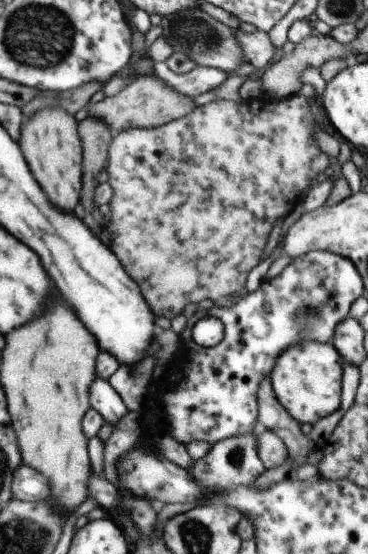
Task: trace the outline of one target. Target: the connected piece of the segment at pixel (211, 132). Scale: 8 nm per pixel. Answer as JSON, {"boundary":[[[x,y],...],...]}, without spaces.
{"boundary":[[[295,93],[283,99],[258,97],[254,100],[240,102],[218,99],[198,106],[185,117],[171,121],[169,124],[152,129],[130,128],[112,135],[104,167],[109,180],[106,183],[112,188],[112,197],[109,201],[111,216],[106,227],[109,242],[111,242],[109,246],[119,258],[119,262],[122,263],[127,274],[131,274],[131,279],[138,283],[150,309],[155,310],[155,316],[163,316],[163,318],[172,320],[189,302],[197,304],[205,299],[214,301],[222,298],[225,300],[229,296],[233,296],[233,292],[239,292],[243,288],[247,272],[259,264],[267,234],[269,234],[275,218],[289,214],[295,206],[295,202],[299,200],[301,190],[307,186],[307,182],[315,181],[315,176],[327,166],[327,156],[323,154],[322,150],[319,150],[317,143],[313,142],[315,128],[307,100],[303,95]]]}

